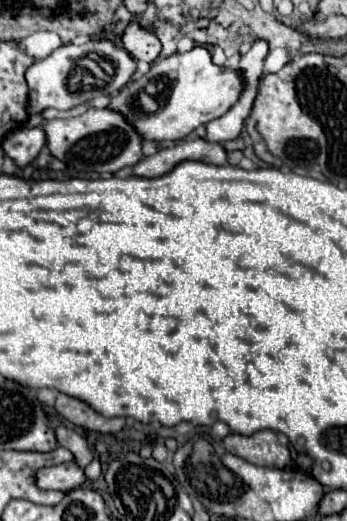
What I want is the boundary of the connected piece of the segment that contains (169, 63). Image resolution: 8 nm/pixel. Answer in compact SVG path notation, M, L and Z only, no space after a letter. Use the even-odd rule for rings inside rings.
M195 45L187 53L173 53L151 67L147 75L139 81L123 87L111 101L111 109L123 113L135 129L139 129L143 139L155 141L179 141L185 139L197 125L225 115L241 97L245 79L241 71L227 65L215 65L213 55L207 47ZM147 91L157 99L159 109L155 113L145 113L139 103L139 93ZM153 91L153 93L151 93Z

